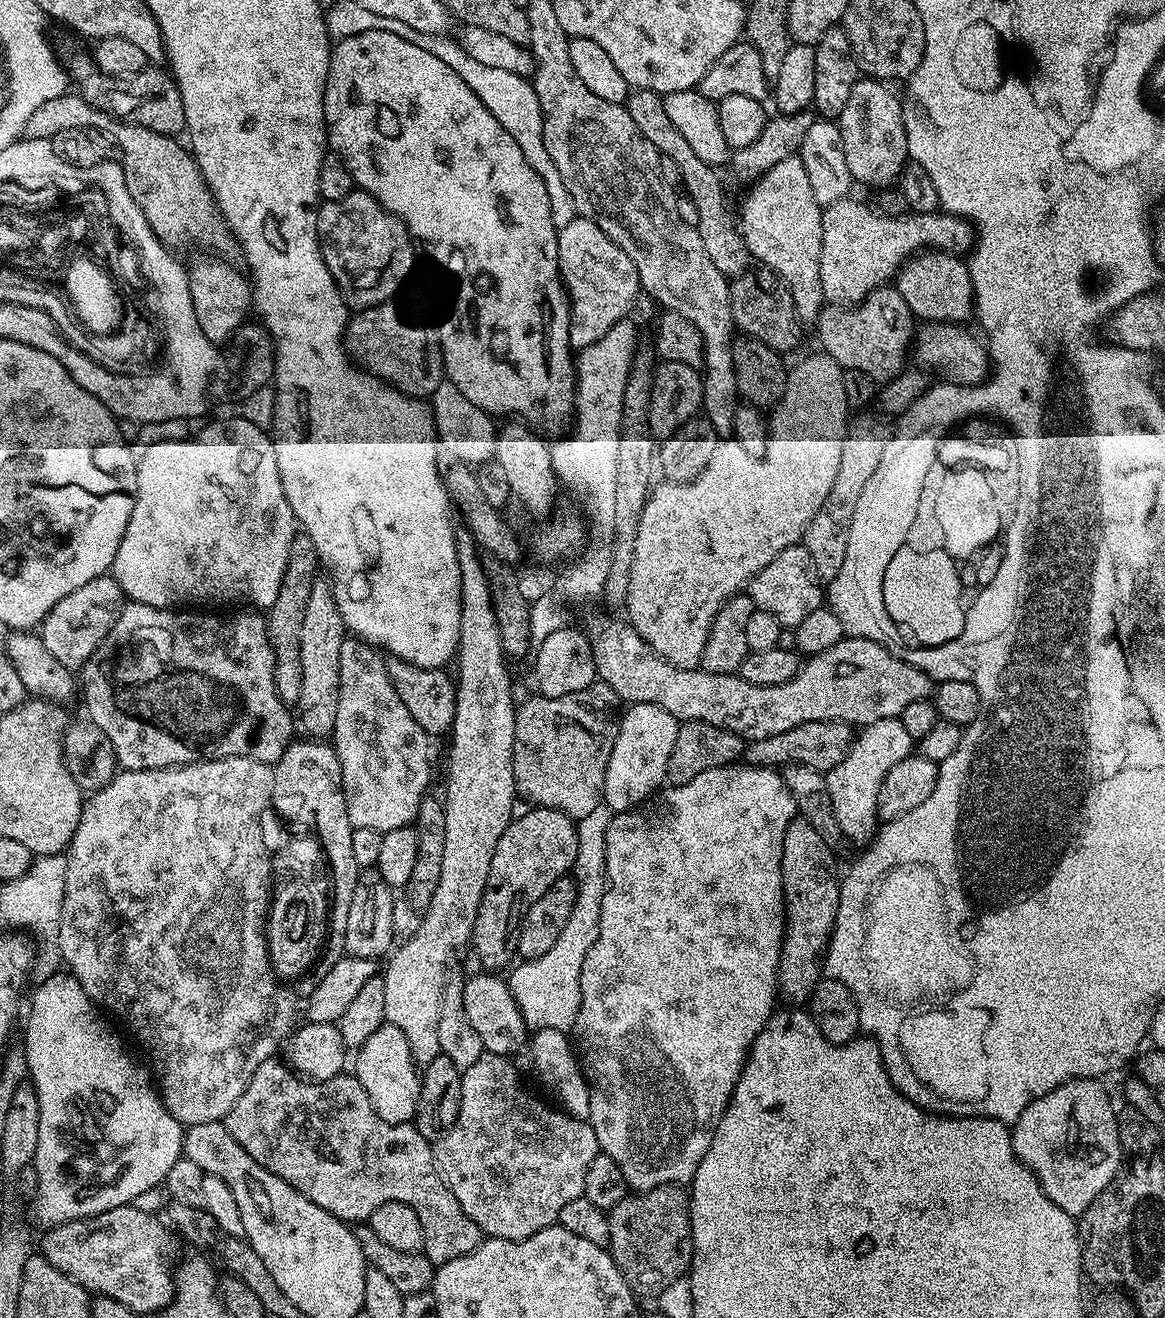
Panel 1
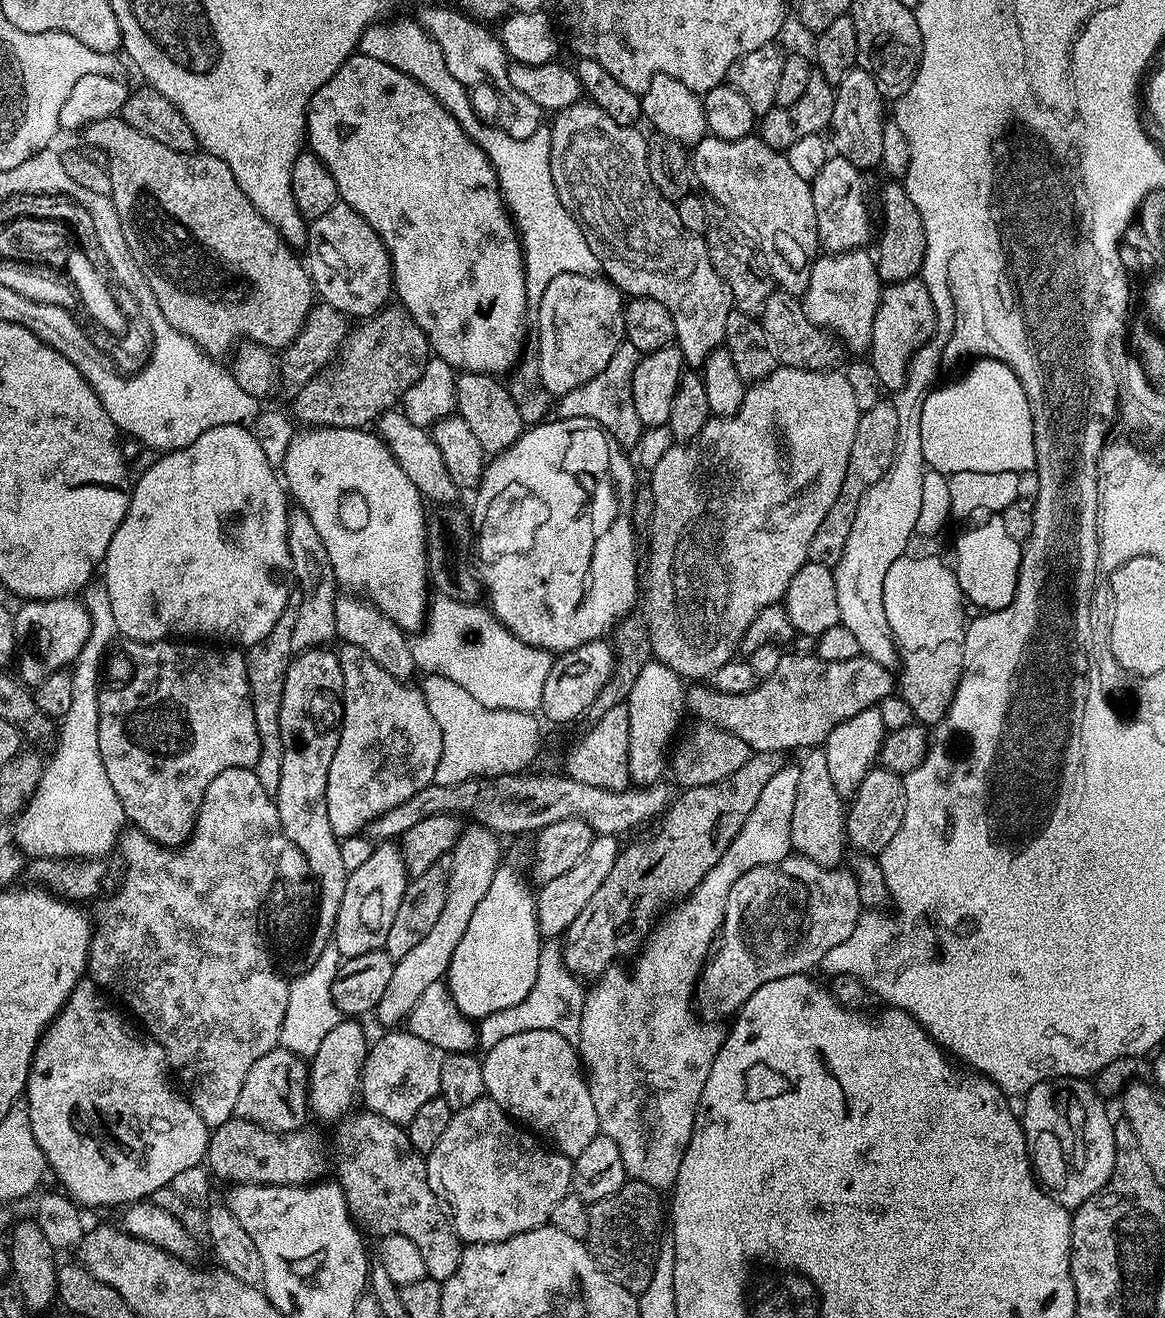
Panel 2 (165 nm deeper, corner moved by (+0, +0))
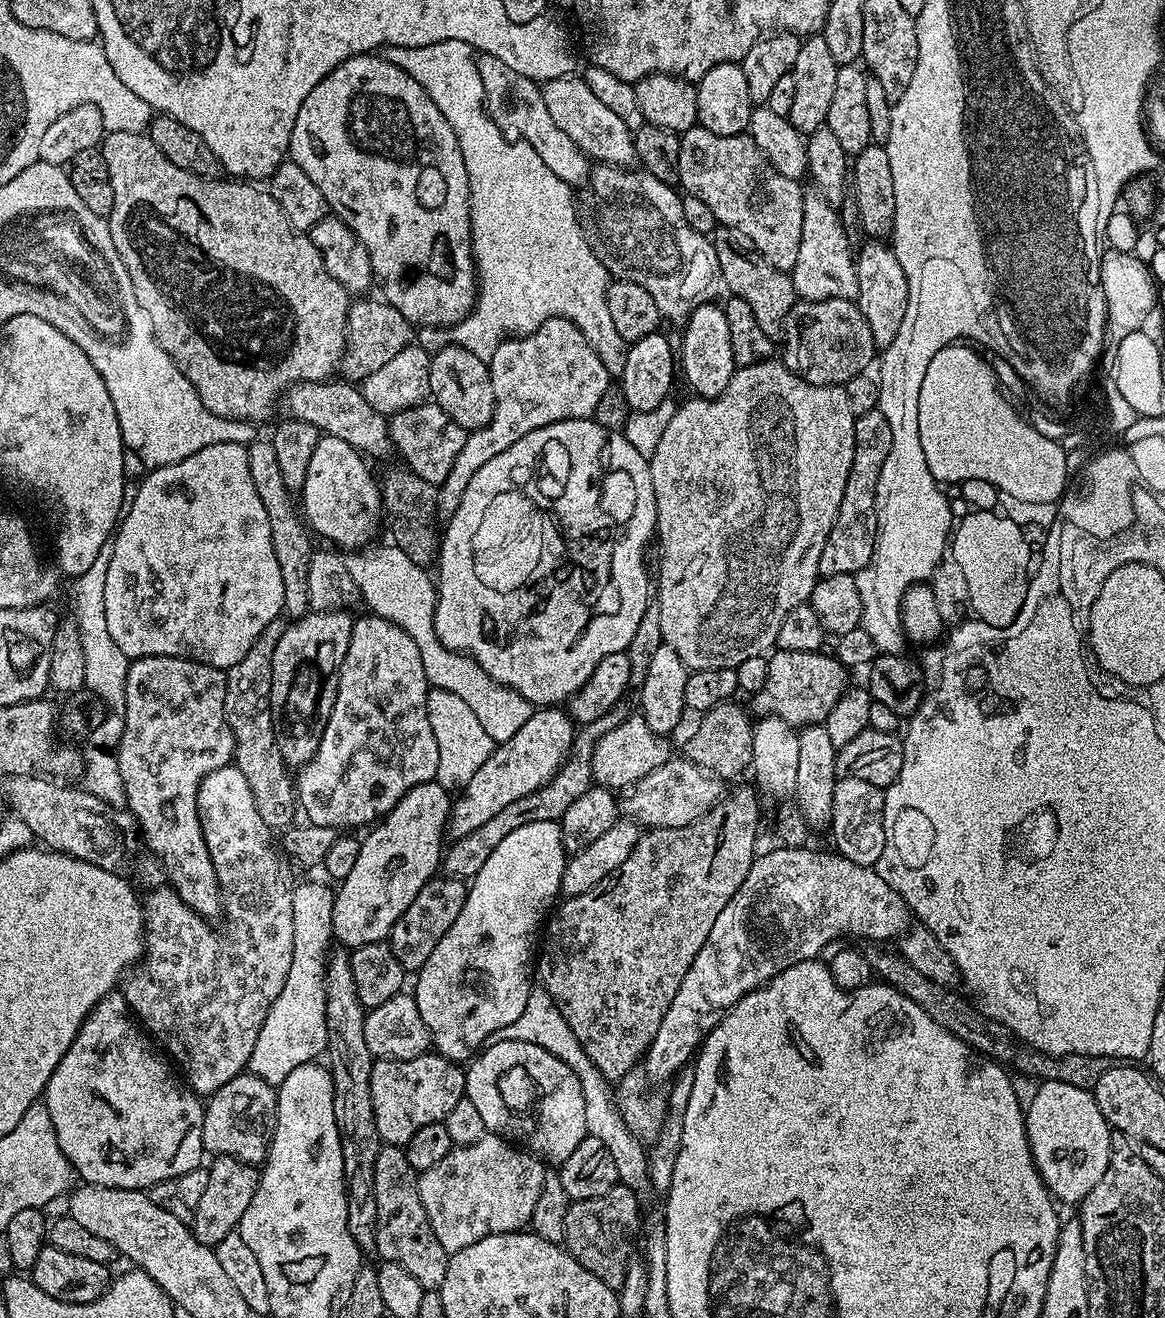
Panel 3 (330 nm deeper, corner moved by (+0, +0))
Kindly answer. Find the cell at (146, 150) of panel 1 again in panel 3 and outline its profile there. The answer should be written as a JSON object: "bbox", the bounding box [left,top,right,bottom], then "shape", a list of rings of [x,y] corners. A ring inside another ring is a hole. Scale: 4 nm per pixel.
{"bbox":[98,132,350,422],"shape":[[[110,132],[105,135],[99,145],[98,152],[104,155],[102,167],[110,170],[110,186],[114,186],[114,210],[108,215],[110,238],[114,238],[114,246],[126,266],[130,270],[130,282],[134,282],[134,295],[138,303],[150,314],[150,326],[154,326],[156,340],[170,354],[170,358],[180,367],[180,372],[202,398],[202,406],[210,410],[210,414],[218,414],[231,420],[247,420],[261,422],[272,416],[272,407],[298,384],[312,381],[324,382],[328,376],[340,367],[340,359],[344,357],[344,347],[348,337],[348,305],[350,293],[338,281],[330,278],[330,270],[326,270],[326,262],[322,262],[322,254],[318,246],[314,246],[308,232],[300,232],[282,214],[282,206],[274,202],[272,193],[252,182],[241,182],[236,178],[213,178],[190,174],[190,170],[182,170],[182,166],[174,166],[152,139],[144,132]]]}

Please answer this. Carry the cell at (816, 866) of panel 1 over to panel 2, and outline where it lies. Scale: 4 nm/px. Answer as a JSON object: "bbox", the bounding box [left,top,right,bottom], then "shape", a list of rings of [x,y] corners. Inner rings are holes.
{"bbox":[790,747,846,867],"shape":[[[823,747],[805,751],[798,760],[798,791],[794,794],[794,814],[790,814],[792,852],[809,856],[818,866],[841,867],[846,849],[846,800],[834,790]]]}

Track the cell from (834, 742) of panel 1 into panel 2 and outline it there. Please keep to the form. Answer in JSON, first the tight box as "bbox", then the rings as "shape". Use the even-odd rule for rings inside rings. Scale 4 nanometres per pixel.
{"bbox":[562,752,785,978],"shape":[[[753,752],[743,766],[738,766],[738,770],[730,774],[730,778],[722,778],[706,786],[683,789],[679,793],[681,796],[677,800],[675,797],[670,807],[663,813],[659,821],[660,829],[653,836],[648,836],[645,840],[636,840],[629,848],[627,845],[621,851],[614,862],[614,870],[610,870],[610,875],[602,882],[602,886],[598,886],[590,902],[586,902],[582,914],[578,914],[574,922],[570,922],[562,940],[564,965],[578,978],[585,978],[584,976],[595,978],[613,967],[619,961],[616,960],[619,956],[631,957],[647,941],[661,913],[690,895],[698,886],[698,882],[702,882],[702,878],[710,874],[718,858],[726,854],[730,842],[734,842],[746,818],[750,818],[750,810],[754,810],[758,794],[762,794],[766,782],[770,782],[770,778],[774,778],[774,774],[778,774],[778,770],[782,770],[785,763],[785,757],[781,753]]]}

